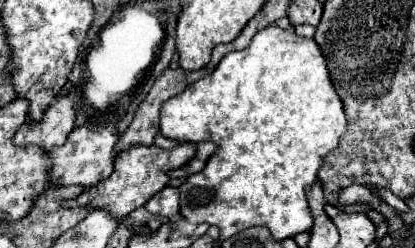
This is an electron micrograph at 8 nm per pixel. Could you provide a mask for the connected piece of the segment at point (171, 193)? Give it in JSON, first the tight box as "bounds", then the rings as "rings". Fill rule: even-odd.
{"bounds":[145,186,179,218],"rings":[[[165,186],[145,204],[145,208],[155,216],[163,216],[163,218],[177,216],[179,214],[179,190],[173,186]]]}

